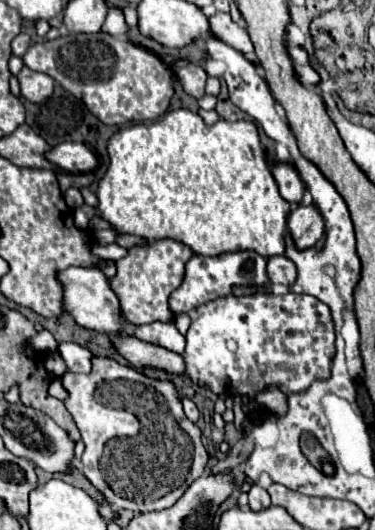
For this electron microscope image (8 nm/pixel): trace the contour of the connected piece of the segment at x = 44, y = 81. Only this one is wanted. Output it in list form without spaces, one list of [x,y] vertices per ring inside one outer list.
[[[26,66],[20,70],[18,80],[20,80],[20,92],[22,92],[22,96],[26,100],[34,102],[34,104],[40,104],[46,98],[50,98],[52,90],[54,90],[54,80],[48,74],[34,72],[34,70],[26,68]]]

